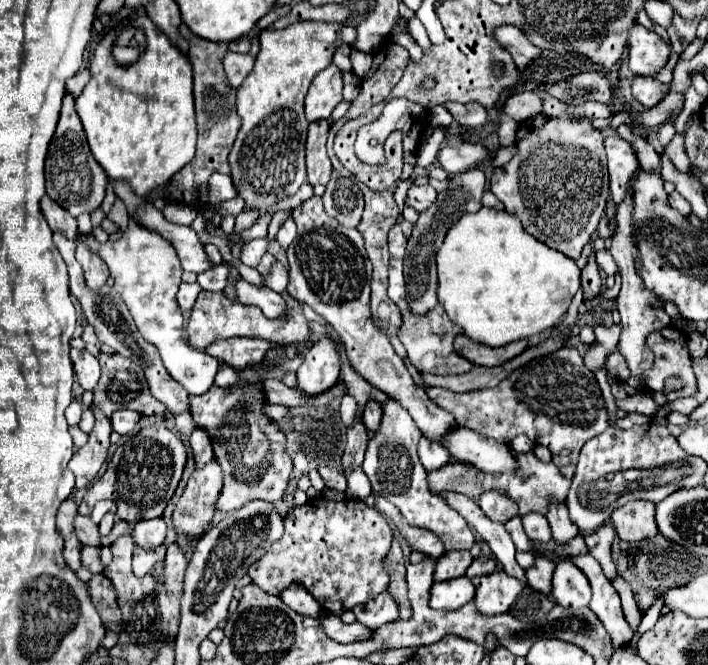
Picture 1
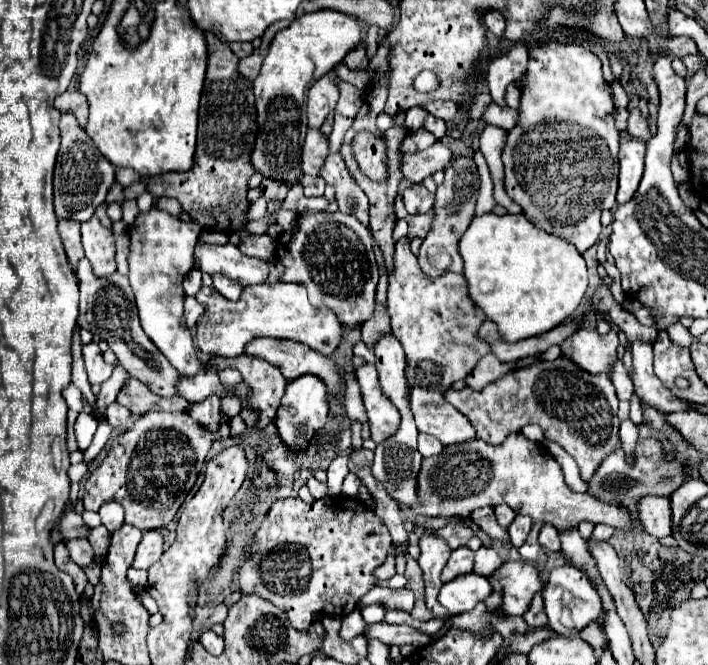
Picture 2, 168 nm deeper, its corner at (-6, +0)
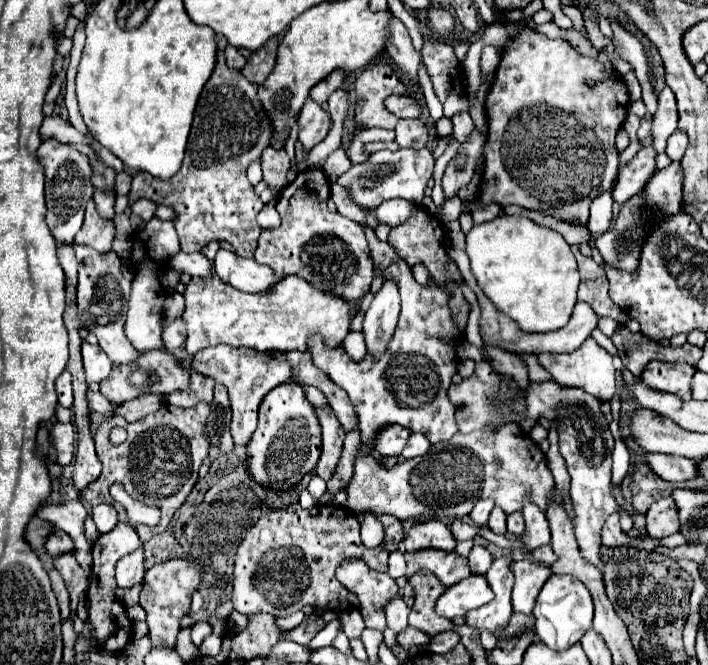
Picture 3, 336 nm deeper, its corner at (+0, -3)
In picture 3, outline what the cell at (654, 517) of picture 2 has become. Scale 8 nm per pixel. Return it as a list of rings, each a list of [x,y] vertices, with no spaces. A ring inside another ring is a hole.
[[[662,498],[654,502],[646,514],[646,530],[650,538],[666,538],[680,530],[680,518],[676,516],[676,502]]]

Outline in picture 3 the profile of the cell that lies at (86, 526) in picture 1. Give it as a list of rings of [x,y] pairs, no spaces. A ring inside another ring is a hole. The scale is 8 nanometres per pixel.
[[[32,516],[32,520],[30,520],[28,526],[26,526],[24,538],[26,538],[28,544],[32,546],[32,550],[38,550],[38,548],[42,548],[42,546],[46,544],[46,538],[48,538],[48,534],[50,534],[52,530],[54,530],[52,524],[40,520],[38,516]]]

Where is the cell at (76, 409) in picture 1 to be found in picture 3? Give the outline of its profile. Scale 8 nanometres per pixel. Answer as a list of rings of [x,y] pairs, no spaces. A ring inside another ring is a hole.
[[[64,370],[58,380],[56,380],[56,392],[58,392],[58,402],[64,408],[72,408],[72,378],[70,372]]]

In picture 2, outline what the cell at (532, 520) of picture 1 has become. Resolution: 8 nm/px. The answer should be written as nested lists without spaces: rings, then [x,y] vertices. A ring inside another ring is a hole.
[[[544,523],[538,535],[538,541],[544,549],[548,551],[560,551],[560,539],[558,539],[558,531],[554,531],[554,527],[550,523]]]

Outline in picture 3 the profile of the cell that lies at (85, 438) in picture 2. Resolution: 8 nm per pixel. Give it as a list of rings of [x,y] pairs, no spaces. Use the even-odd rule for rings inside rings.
[[[56,422],[56,424],[50,428],[50,438],[52,438],[54,448],[56,448],[56,462],[58,462],[60,466],[70,464],[72,458],[74,458],[74,442],[76,442],[74,426],[72,426],[72,424]]]

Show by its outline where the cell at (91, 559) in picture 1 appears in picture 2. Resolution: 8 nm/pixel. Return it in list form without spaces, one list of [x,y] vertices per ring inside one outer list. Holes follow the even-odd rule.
[[[66,539],[66,545],[70,549],[70,557],[82,569],[86,569],[86,565],[94,563],[94,549],[92,549],[92,545],[90,545],[88,539]]]

